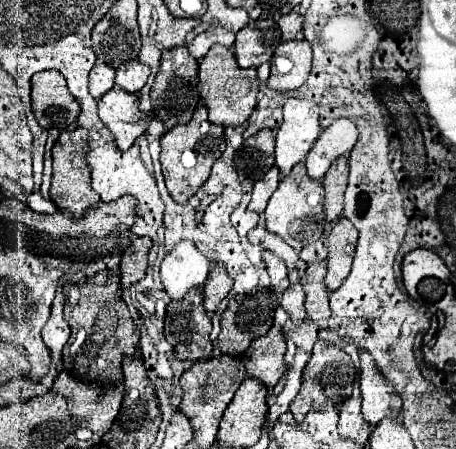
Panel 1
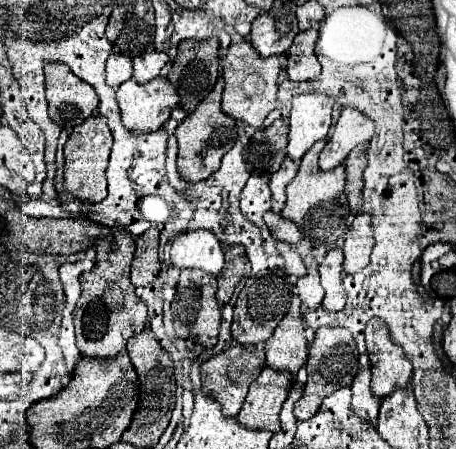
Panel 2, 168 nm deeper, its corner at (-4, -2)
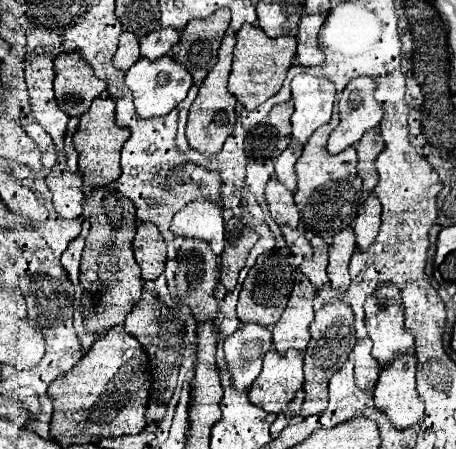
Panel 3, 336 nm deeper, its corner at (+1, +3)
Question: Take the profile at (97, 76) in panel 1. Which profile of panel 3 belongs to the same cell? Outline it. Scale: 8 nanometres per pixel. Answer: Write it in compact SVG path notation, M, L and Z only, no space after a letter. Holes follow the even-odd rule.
M124 31L120 35L120 43L118 43L118 53L114 55L114 65L116 69L122 69L122 71L128 71L130 65L134 65L134 61L140 57L140 51L138 51L138 37L134 33L128 33Z

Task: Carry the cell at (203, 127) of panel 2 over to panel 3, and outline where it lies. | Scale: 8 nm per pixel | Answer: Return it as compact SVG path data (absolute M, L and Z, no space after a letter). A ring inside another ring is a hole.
M234 33L228 35L222 39L222 45L220 45L220 51L218 51L218 63L216 67L208 73L208 77L204 79L204 83L200 85L200 91L188 111L188 123L186 123L186 139L188 139L188 145L198 151L200 155L206 155L206 157L214 157L220 153L226 137L234 131L234 123L236 123L236 117L234 117L234 107L236 107L236 99L232 97L232 93L228 93L226 89L226 83L228 83L228 73L230 73L230 63L232 63L232 49L234 49Z

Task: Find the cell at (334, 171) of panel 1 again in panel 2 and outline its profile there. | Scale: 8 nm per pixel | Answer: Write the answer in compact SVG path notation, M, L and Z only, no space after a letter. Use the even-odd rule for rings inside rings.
M361 144L353 148L353 152L347 156L345 166L347 166L347 196L349 196L349 206L353 214L359 214L361 210L361 186L363 186L363 170L367 164L367 144Z

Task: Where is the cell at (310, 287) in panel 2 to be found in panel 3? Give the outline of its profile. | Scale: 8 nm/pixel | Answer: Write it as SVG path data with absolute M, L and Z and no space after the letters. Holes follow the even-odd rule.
M318 241L314 245L314 257L306 259L300 265L300 271L310 279L312 285L316 285L316 289L324 287L328 283L328 275L326 275L326 263L328 263L328 253L326 253L326 243Z

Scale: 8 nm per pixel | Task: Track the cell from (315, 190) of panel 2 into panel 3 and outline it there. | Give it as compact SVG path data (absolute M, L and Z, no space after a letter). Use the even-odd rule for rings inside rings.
M334 109L332 119L328 125L320 127L304 145L300 159L296 161L296 193L294 203L300 211L300 223L304 229L312 231L314 235L328 239L334 237L338 231L352 225L356 217L356 209L362 197L362 181L356 175L356 149L348 147L338 155L328 155L326 139L338 127L338 111Z

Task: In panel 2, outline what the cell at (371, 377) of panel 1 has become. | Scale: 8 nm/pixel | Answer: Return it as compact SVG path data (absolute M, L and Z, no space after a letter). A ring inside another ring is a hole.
M381 318L369 320L365 328L365 342L371 358L371 388L375 396L385 398L397 386L407 386L413 374L413 366L405 356L403 348L391 340L389 328Z

